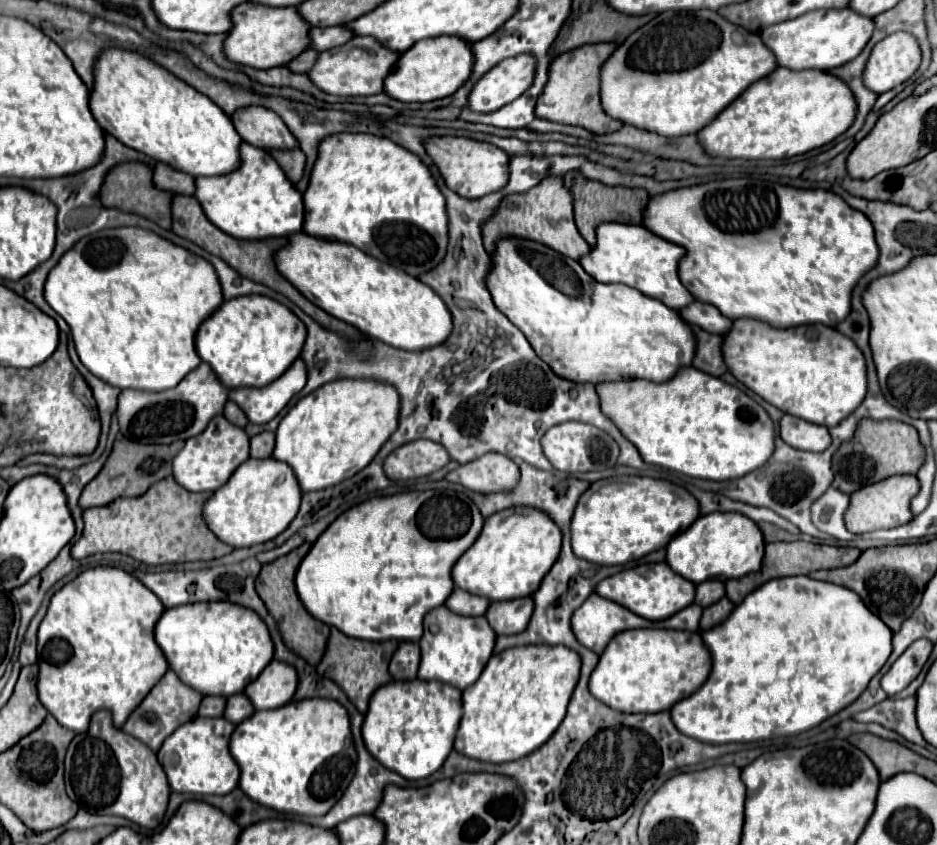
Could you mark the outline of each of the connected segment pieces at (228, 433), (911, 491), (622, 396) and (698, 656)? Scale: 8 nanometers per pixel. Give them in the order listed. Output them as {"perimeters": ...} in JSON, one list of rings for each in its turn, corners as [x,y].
{"perimeters":[[[[219,414],[209,422],[203,434],[199,434],[197,438],[189,438],[185,442],[183,450],[173,460],[173,474],[175,480],[191,492],[205,492],[205,490],[215,492],[231,478],[235,468],[243,464],[247,458],[249,458],[249,436],[245,434],[243,428],[231,426],[231,422],[227,422],[227,418]]],[[[907,474],[893,476],[893,478],[887,478],[883,482],[875,482],[871,486],[865,486],[863,490],[857,490],[855,494],[851,494],[847,514],[843,516],[847,530],[851,530],[853,534],[865,534],[871,530],[895,528],[899,524],[909,522],[913,518],[913,514],[909,510],[909,502],[917,492],[919,492],[917,478],[907,476]]],[[[687,366],[675,382],[663,382],[663,386],[655,386],[655,382],[605,382],[603,386],[595,386],[595,390],[603,414],[613,418],[621,434],[635,444],[641,458],[649,464],[677,470],[693,478],[731,480],[763,466],[775,450],[775,430],[767,412],[739,388],[721,378],[711,378],[693,366]]],[[[635,628],[619,632],[599,658],[597,668],[591,674],[591,694],[605,702],[609,708],[621,712],[663,712],[673,708],[679,700],[691,696],[711,672],[711,652],[705,646],[701,632],[687,634],[687,630],[665,630],[665,628]]]]}

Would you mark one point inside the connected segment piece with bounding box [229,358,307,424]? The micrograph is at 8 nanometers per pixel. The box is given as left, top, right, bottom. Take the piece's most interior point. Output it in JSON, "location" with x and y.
{"location":[262,405]}

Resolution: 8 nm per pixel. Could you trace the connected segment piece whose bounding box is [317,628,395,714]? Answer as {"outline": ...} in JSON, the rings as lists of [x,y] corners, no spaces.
{"outline":[[[331,628],[327,650],[323,654],[325,658],[317,664],[317,672],[323,678],[333,678],[343,688],[343,692],[349,696],[349,700],[357,706],[357,710],[365,714],[371,694],[379,686],[391,682],[391,674],[387,666],[393,656],[393,650],[395,650],[395,642],[363,642],[363,640],[347,638],[343,632]]]}

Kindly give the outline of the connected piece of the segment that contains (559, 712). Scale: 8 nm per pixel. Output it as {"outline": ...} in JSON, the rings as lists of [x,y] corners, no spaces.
{"outline":[[[515,646],[507,648],[501,654],[491,656],[479,682],[463,690],[463,718],[455,738],[455,750],[493,764],[519,760],[539,746],[543,746],[557,726],[563,722],[569,698],[577,686],[581,670],[581,656],[567,646]]]}

